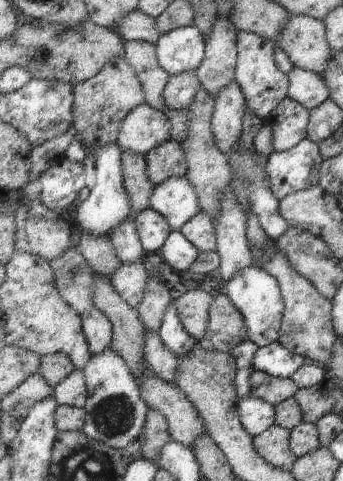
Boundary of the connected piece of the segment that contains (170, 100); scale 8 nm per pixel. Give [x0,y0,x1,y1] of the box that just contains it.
[162,71,199,110]

